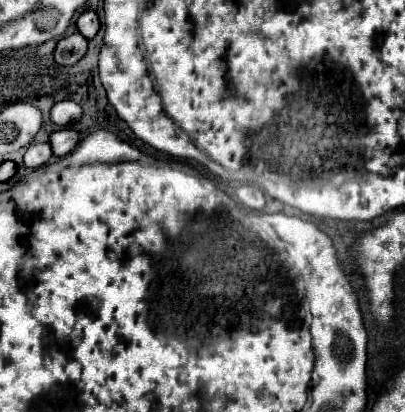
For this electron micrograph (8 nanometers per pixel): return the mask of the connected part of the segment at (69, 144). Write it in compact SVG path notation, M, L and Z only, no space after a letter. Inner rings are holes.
M60 129L50 135L50 147L56 157L68 155L76 147L78 141L80 141L80 135L74 129Z

